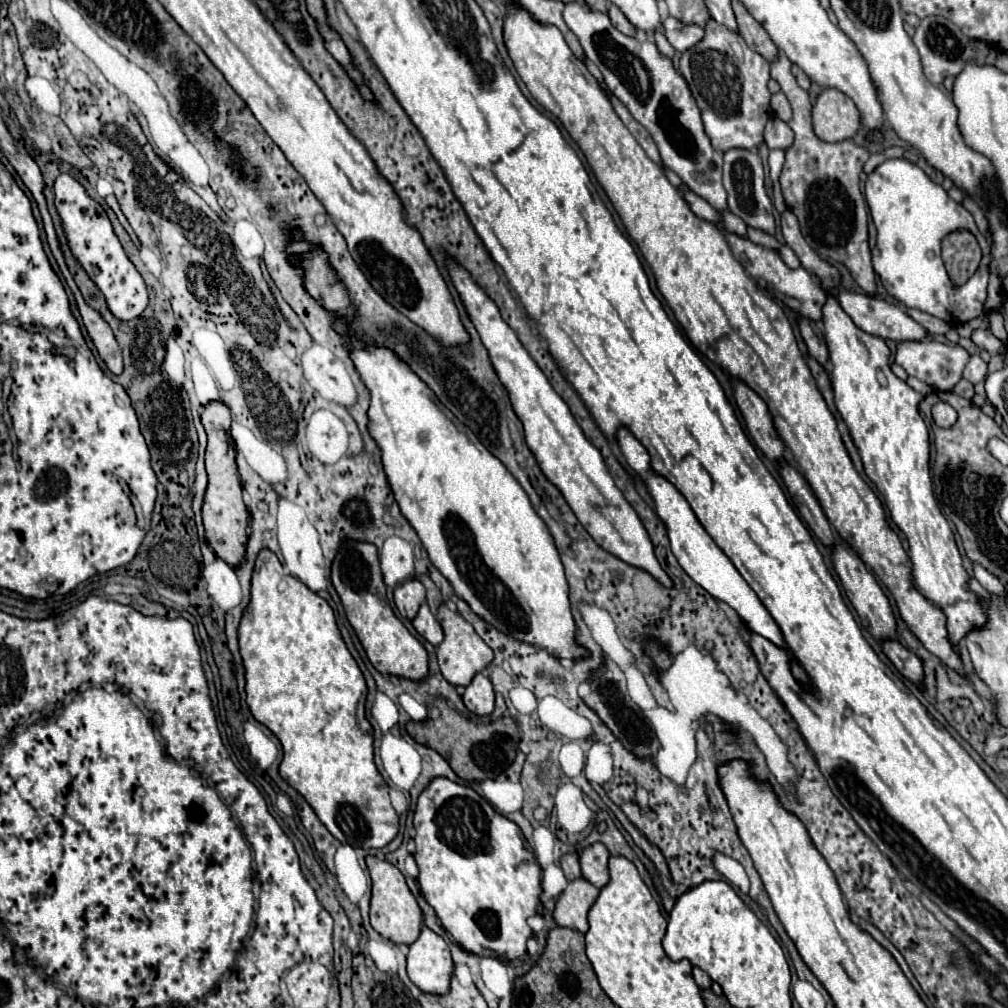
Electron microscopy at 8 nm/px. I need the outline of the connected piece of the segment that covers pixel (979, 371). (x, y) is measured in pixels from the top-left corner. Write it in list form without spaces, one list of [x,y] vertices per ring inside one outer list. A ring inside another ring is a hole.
[[[971,355],[969,363],[965,365],[963,377],[971,383],[979,383],[979,381],[985,379],[985,375],[987,375],[987,363],[979,355]]]

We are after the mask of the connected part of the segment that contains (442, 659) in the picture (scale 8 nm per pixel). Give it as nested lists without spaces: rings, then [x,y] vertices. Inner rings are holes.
[[[445,605],[439,607],[437,611],[437,621],[443,627],[445,639],[441,645],[437,645],[437,661],[439,661],[439,669],[443,673],[443,677],[451,683],[451,685],[463,685],[467,687],[471,683],[471,679],[475,677],[475,673],[483,671],[491,661],[493,661],[493,651],[491,647],[475,633],[475,629],[471,627],[471,623],[467,623],[459,613],[449,611]]]

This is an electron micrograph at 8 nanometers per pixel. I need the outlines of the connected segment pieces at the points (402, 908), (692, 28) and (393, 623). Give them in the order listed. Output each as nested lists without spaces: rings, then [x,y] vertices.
[[[367,855],[365,863],[367,863],[369,875],[371,875],[371,883],[373,883],[373,887],[371,887],[371,911],[369,911],[373,929],[393,943],[411,945],[415,941],[415,937],[419,935],[419,929],[423,925],[423,913],[421,913],[413,893],[409,891],[405,877],[401,875],[401,871],[395,865],[391,865],[385,859]]]
[[[667,17],[663,21],[665,37],[667,41],[677,49],[677,51],[687,51],[691,45],[701,41],[703,37],[703,27],[699,25],[687,25],[675,17]]]
[[[345,539],[331,565],[331,583],[341,597],[345,615],[355,629],[371,665],[383,675],[421,681],[427,675],[427,651],[419,639],[415,639],[395,617],[391,605],[383,597],[385,591],[381,591],[381,585],[385,583],[379,569],[377,547],[369,541]]]

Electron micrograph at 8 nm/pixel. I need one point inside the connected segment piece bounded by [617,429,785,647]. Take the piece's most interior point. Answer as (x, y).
(703, 561)

